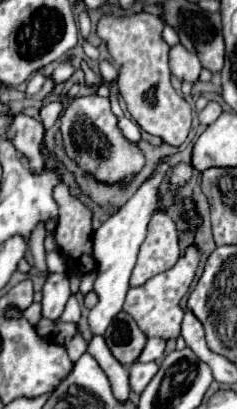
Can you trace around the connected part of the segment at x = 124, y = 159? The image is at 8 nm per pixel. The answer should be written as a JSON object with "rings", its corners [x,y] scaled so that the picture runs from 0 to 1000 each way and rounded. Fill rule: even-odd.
{"rings":[[[409,230],[316,240],[291,249],[274,279],[257,284],[257,333],[283,381],[426,445],[477,450],[502,440],[544,440],[612,401],[612,386],[578,367],[578,357],[519,337],[519,328],[502,323],[494,289],[460,264],[460,244]]]}

